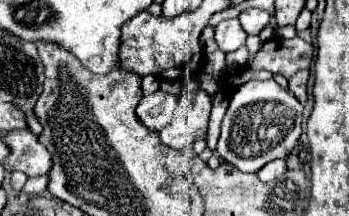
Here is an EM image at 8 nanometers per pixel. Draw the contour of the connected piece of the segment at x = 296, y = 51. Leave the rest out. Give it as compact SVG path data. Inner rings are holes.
M274 37L262 45L262 49L252 55L246 63L248 71L266 69L270 73L280 73L290 79L298 69L308 69L312 61L312 45L300 39Z

